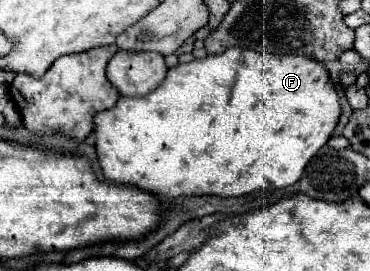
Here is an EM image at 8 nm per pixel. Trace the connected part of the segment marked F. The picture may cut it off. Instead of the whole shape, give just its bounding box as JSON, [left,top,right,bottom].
[96,48,342,200]

